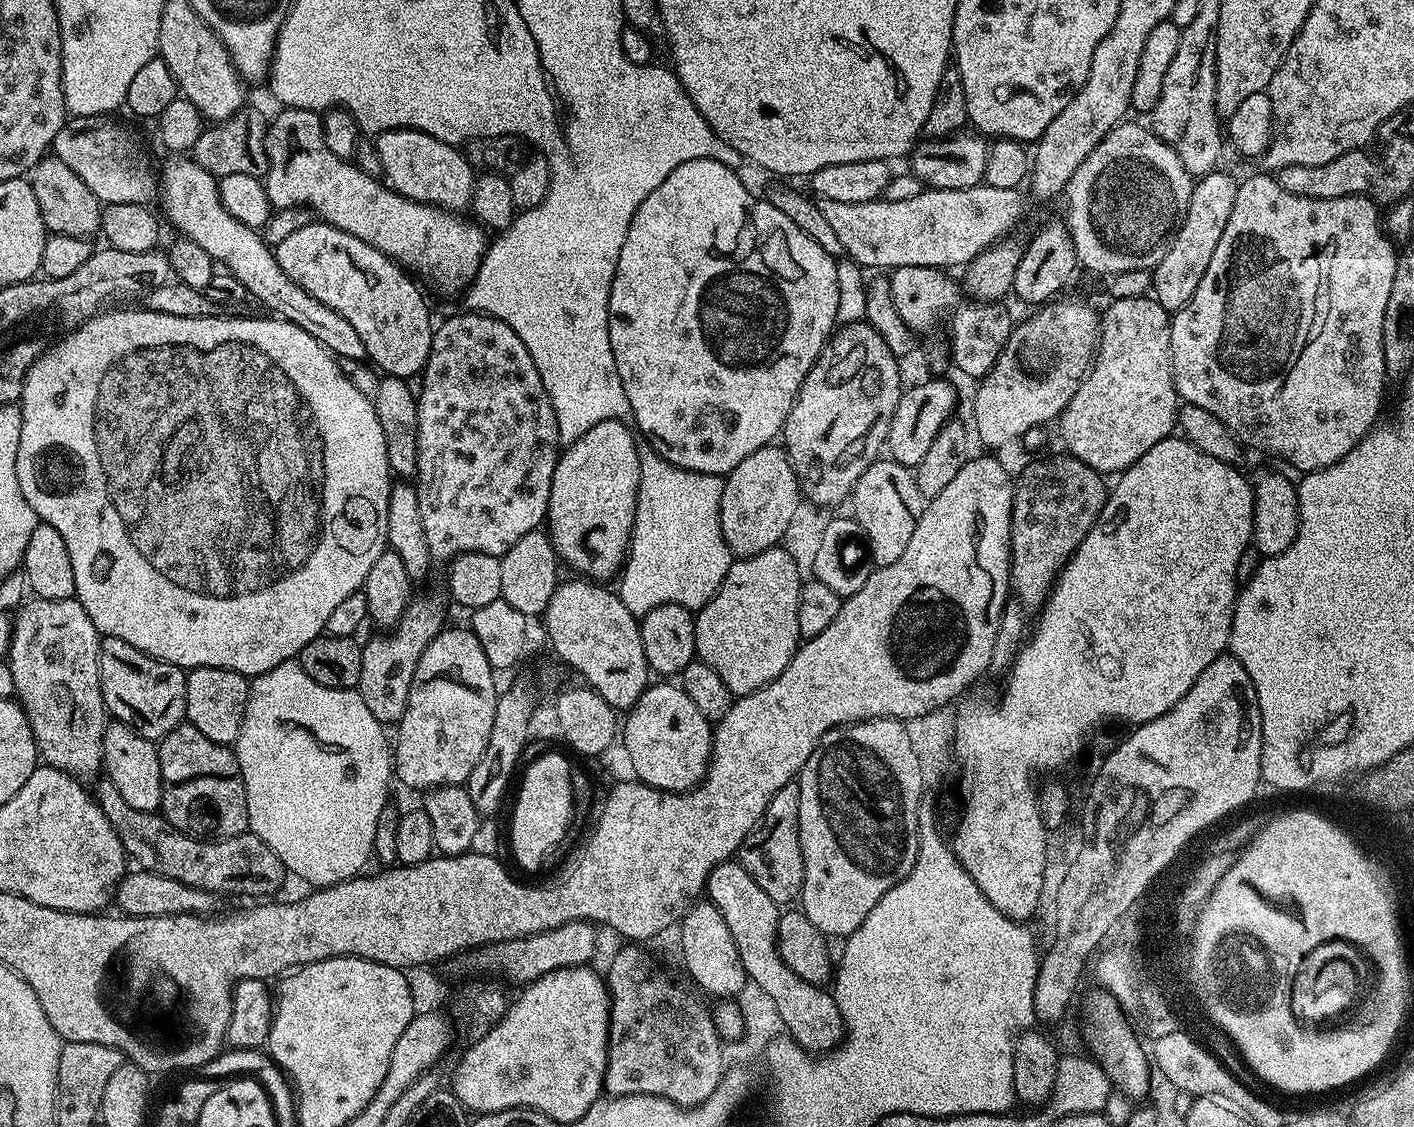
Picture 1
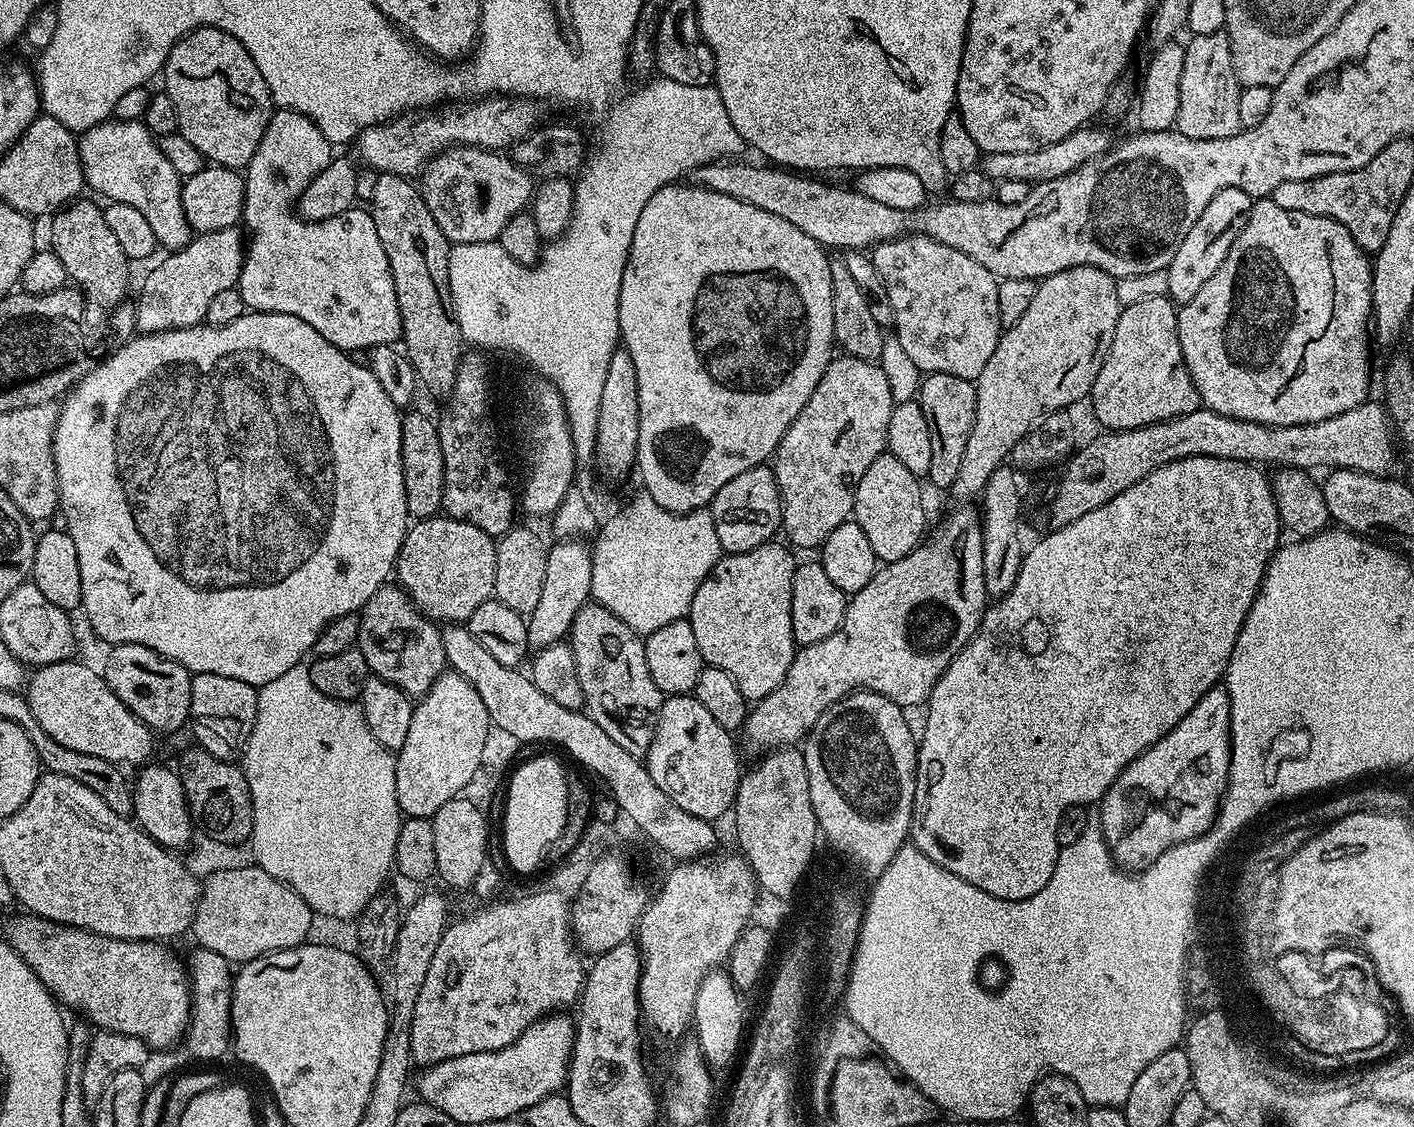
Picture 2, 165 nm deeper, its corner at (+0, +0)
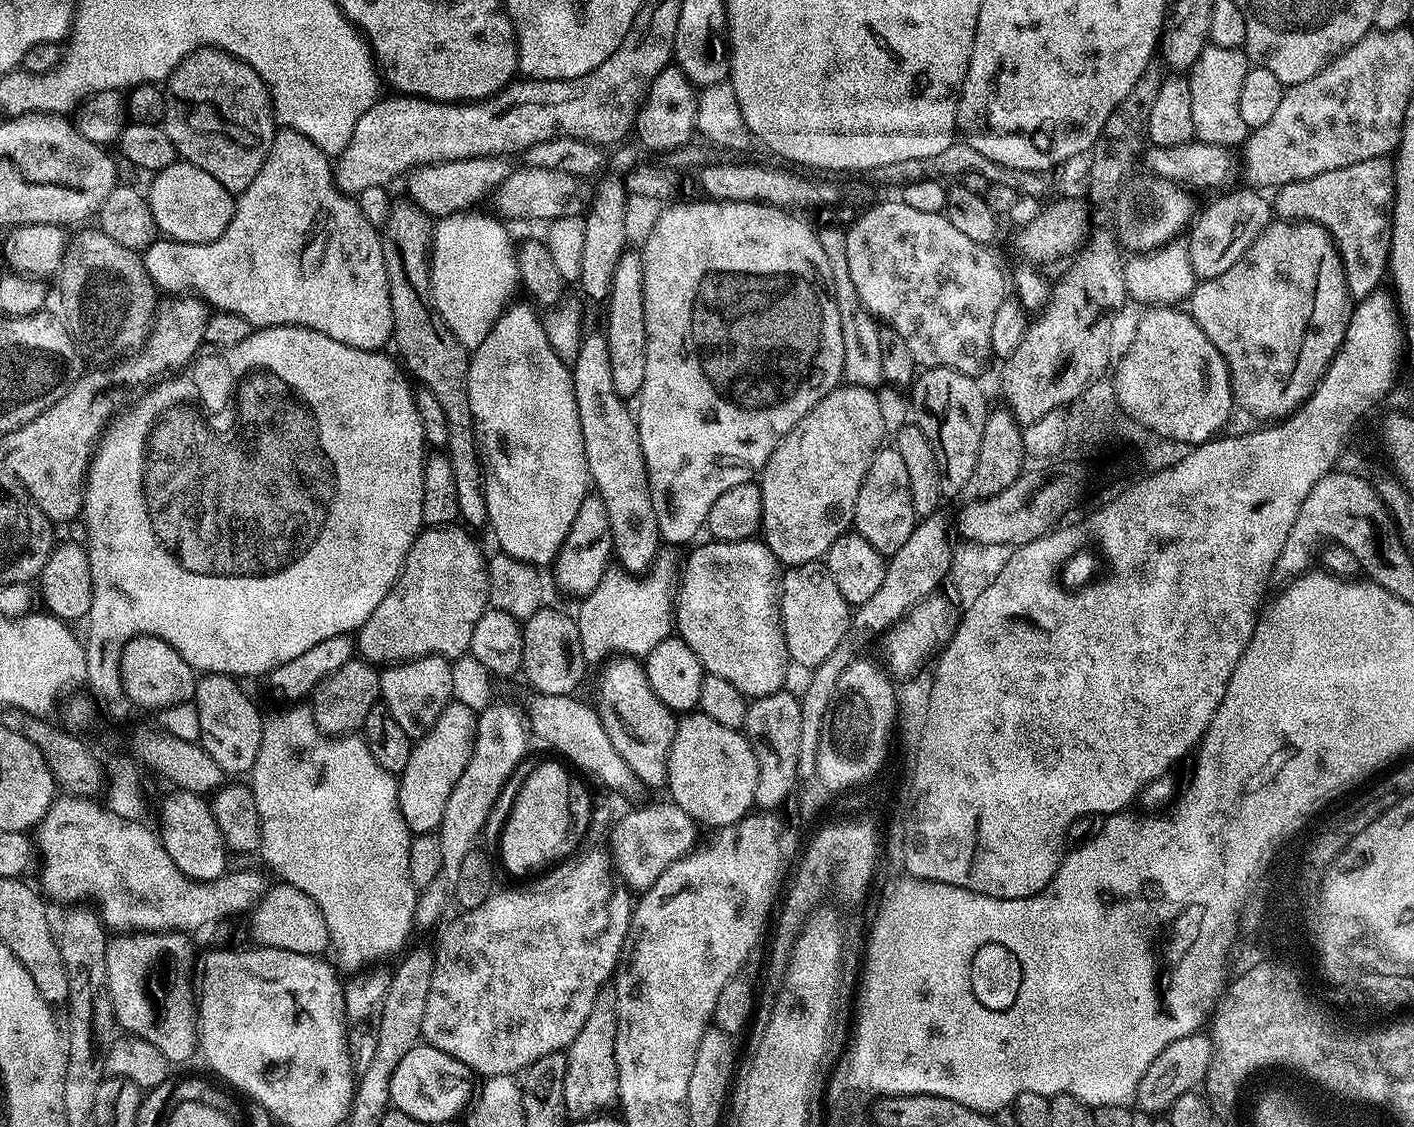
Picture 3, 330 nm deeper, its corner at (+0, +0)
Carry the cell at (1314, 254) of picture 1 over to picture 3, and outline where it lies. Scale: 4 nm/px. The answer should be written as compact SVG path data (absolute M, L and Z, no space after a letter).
M1273 219L1260 237L1246 250L1246 254L1226 274L1222 274L1217 280L1201 280L1196 285L1190 297L1190 314L1196 319L1196 324L1210 342L1222 356L1228 367L1228 381L1232 384L1232 399L1237 409L1245 408L1252 416L1261 416L1261 421L1276 422L1281 418L1287 418L1299 409L1300 405L1308 399L1316 390L1320 379L1324 377L1324 371L1328 368L1328 363L1335 358L1336 351L1340 348L1340 343L1344 340L1344 335L1348 329L1347 319L1350 315L1350 297L1346 278L1344 277L1344 267L1340 261L1340 251L1332 241L1332 236L1325 228L1317 224L1311 224L1308 220L1281 220Z

